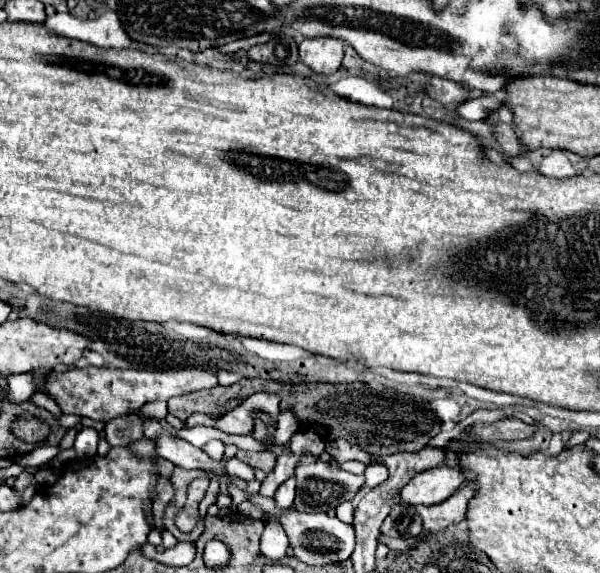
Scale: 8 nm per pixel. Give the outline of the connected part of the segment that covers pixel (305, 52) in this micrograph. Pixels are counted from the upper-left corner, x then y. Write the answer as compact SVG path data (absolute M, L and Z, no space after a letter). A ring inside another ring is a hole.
M333 37L305 39L299 45L299 57L315 73L331 75L339 69L343 61L343 41Z

